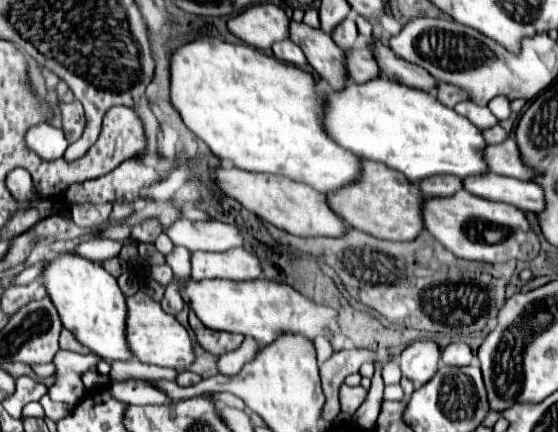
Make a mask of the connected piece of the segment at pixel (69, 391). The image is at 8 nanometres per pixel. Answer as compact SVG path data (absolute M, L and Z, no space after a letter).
M59 351L53 359L56 366L55 383L49 389L49 395L53 401L65 401L65 403L77 403L85 387L81 383L81 375L95 367L99 363L99 355L79 355L71 351Z

